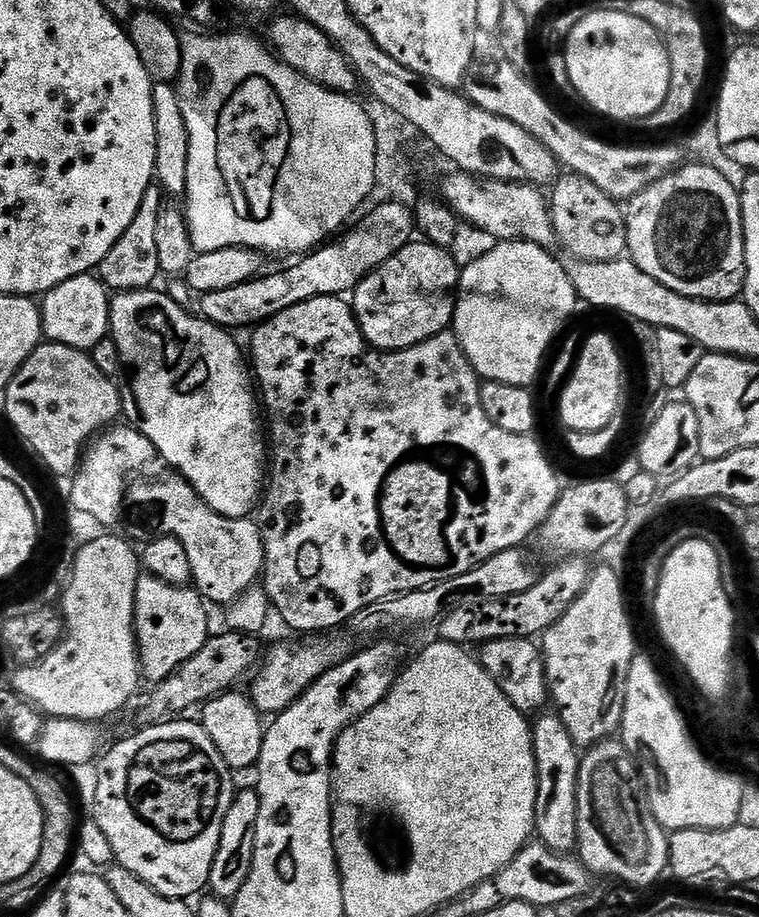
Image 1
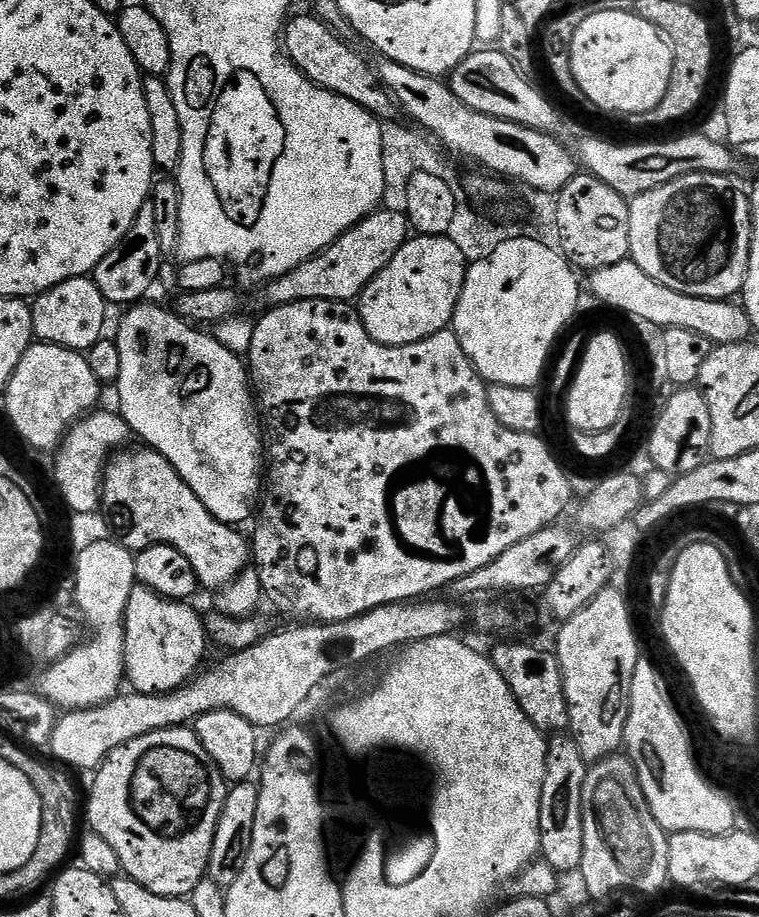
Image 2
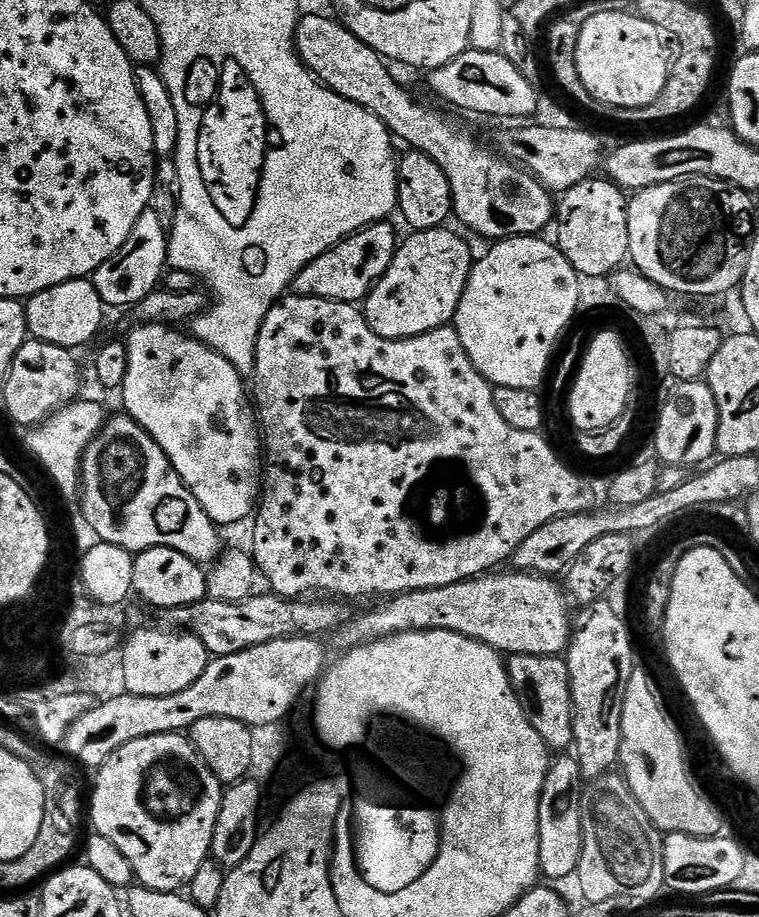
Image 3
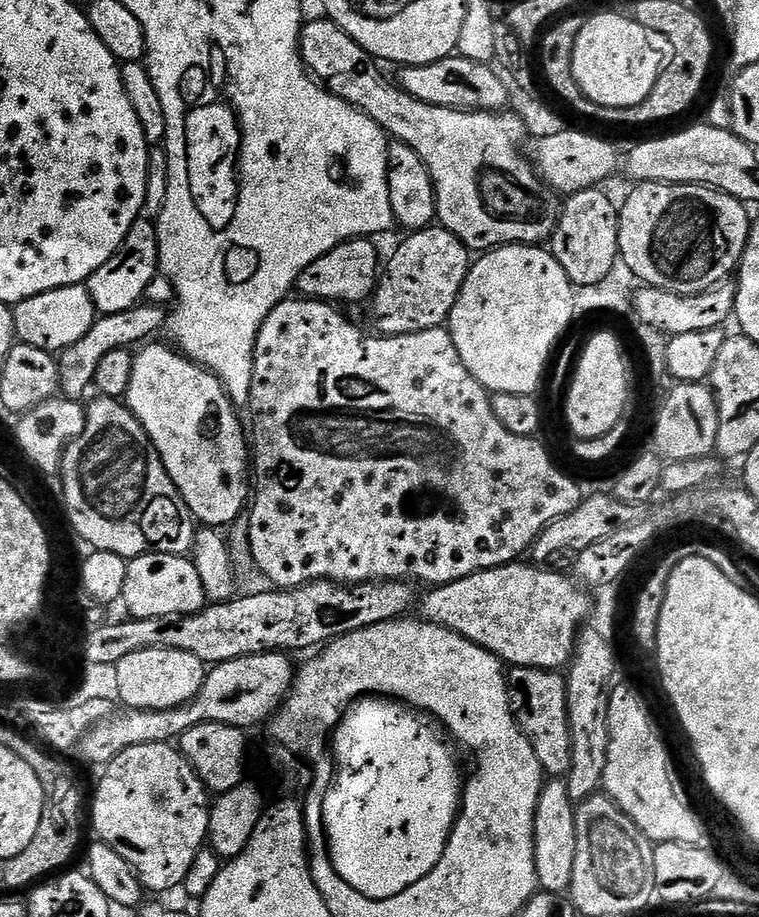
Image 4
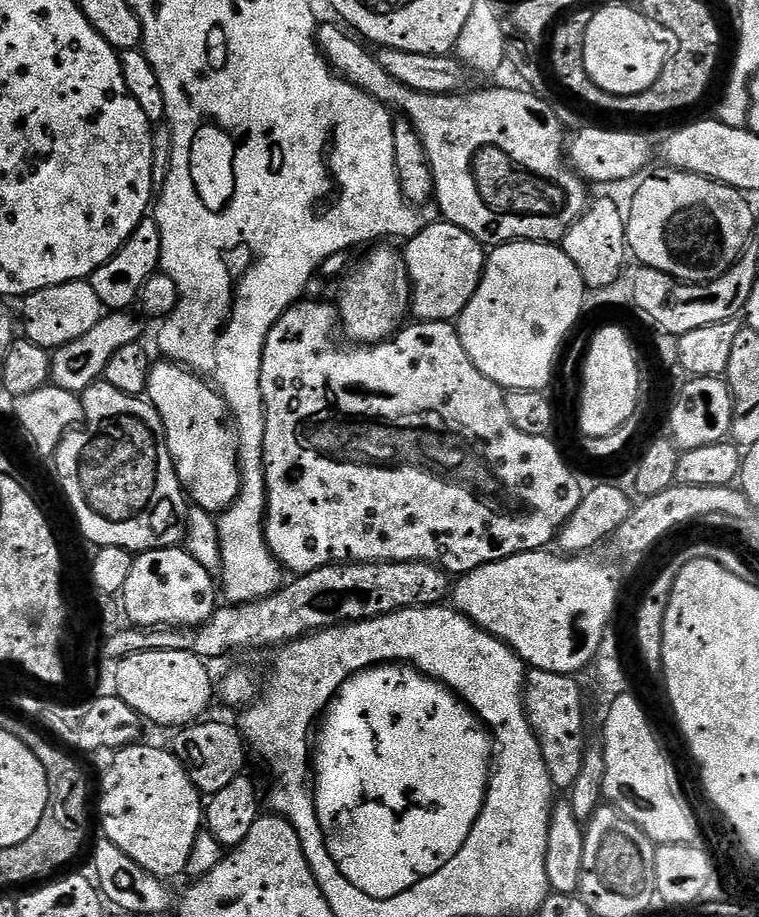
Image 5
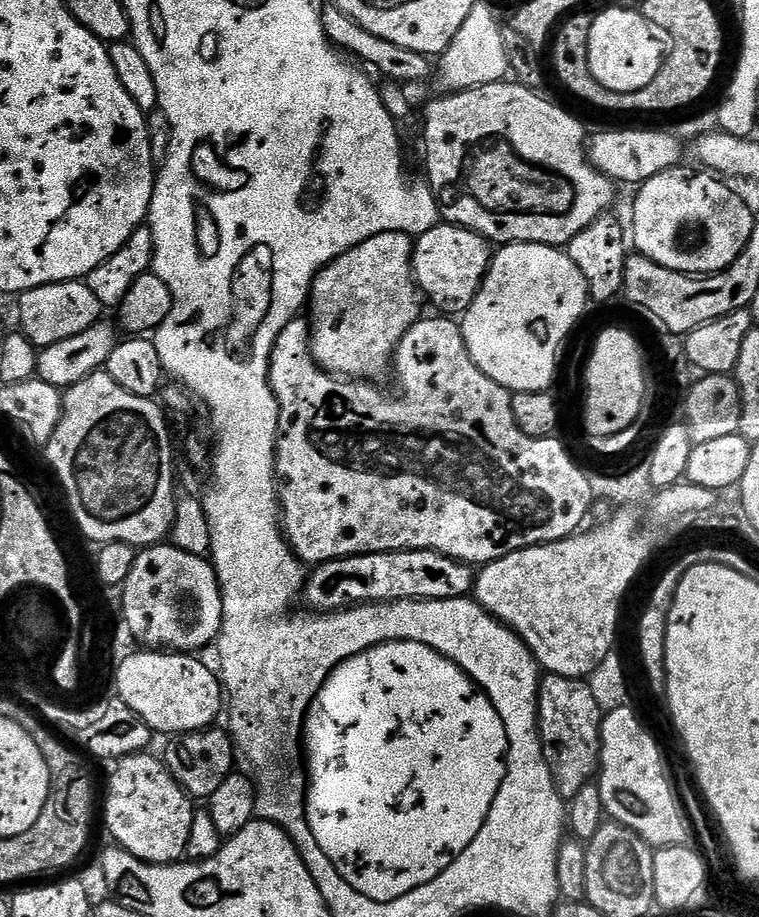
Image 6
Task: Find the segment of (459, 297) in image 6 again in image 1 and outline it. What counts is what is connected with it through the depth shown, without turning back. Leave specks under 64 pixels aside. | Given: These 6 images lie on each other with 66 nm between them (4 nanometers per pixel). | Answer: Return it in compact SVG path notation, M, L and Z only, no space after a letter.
M413 242L398 250L394 258L390 258L385 264L378 266L378 270L371 272L350 296L352 315L356 317L368 343L382 352L401 352L434 338L440 332L449 331L456 314L461 271L447 248L427 242Z

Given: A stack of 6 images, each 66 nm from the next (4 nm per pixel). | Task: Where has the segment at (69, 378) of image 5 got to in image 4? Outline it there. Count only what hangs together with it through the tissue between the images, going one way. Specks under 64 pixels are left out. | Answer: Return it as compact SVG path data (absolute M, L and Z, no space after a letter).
M141 302L135 304L130 310L122 310L122 314L101 315L96 324L86 334L86 338L78 338L74 346L64 349L59 353L60 388L63 395L68 398L80 398L87 388L91 389L96 382L98 366L102 360L115 348L132 348L151 341L152 336L160 327L167 325L170 320L170 312L165 305L149 304Z

